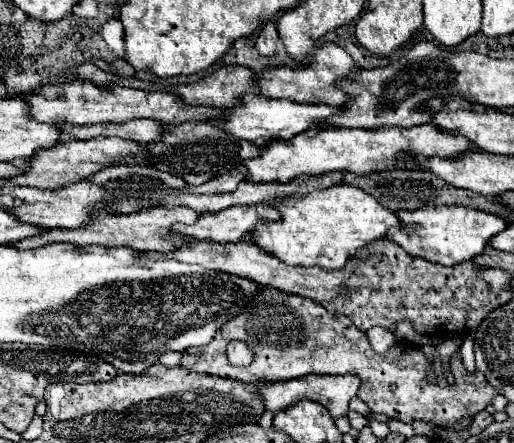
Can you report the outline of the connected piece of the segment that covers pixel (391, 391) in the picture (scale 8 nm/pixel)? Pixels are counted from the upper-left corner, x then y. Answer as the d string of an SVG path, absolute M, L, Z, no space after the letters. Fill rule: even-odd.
M262 288L240 316L218 330L210 344L188 348L182 356L182 366L192 372L226 376L232 380L238 378L248 384L284 382L308 374L354 374L362 380L358 398L364 400L372 412L386 414L388 418L406 424L422 420L434 426L454 426L484 410L496 394L496 390L484 380L484 374L468 374L464 370L460 356L458 364L452 364L454 382L446 388L432 386L426 382L426 358L418 346L396 344L386 354L374 354L366 334L358 330L348 316L328 312L322 304L310 298L286 294L276 288ZM230 340L242 340L254 348L256 356L250 366L236 368L228 362L226 344Z

